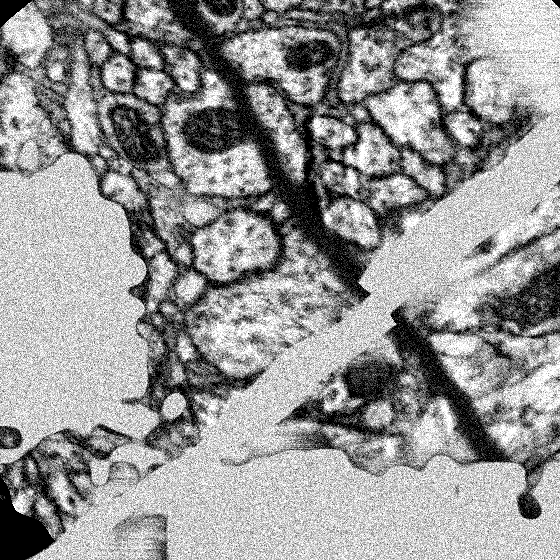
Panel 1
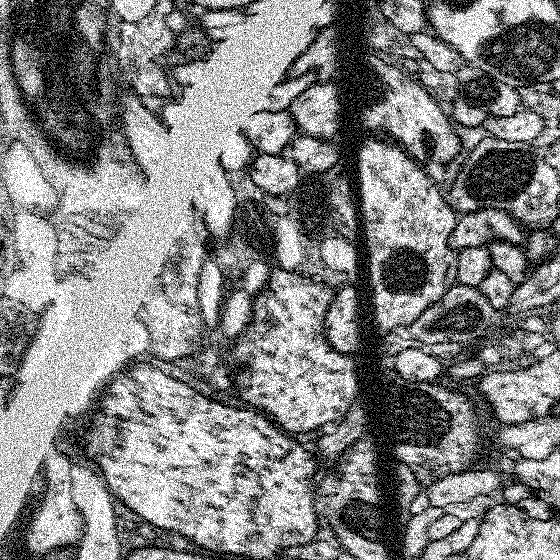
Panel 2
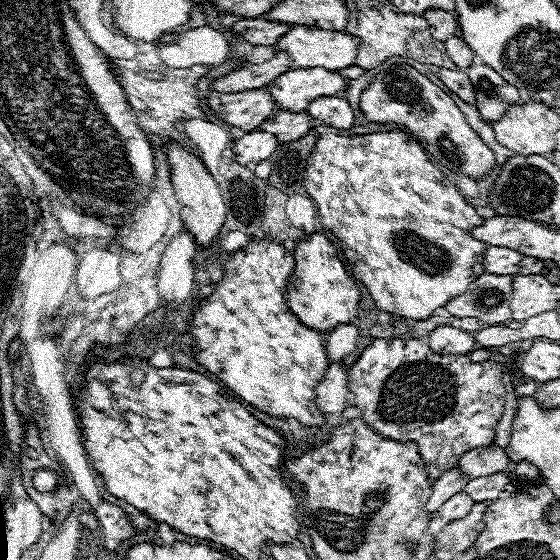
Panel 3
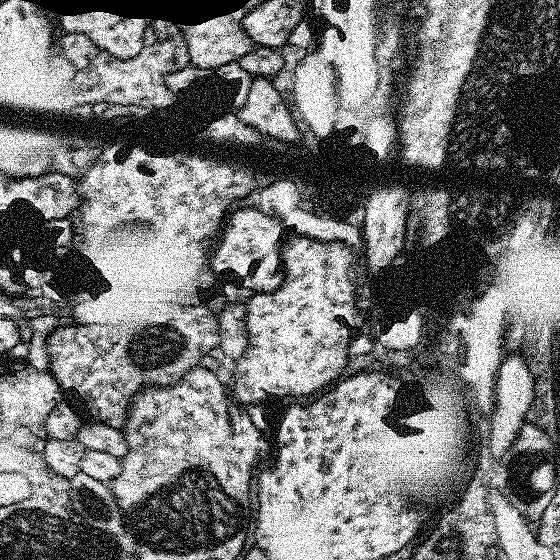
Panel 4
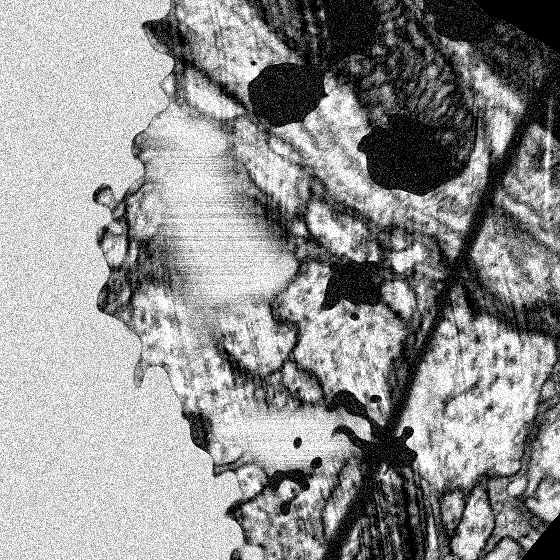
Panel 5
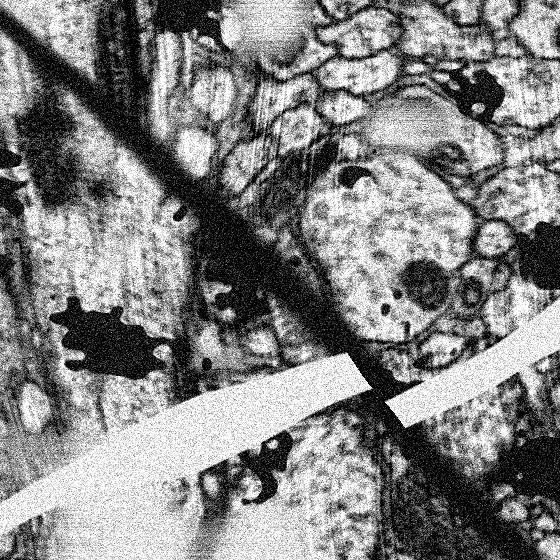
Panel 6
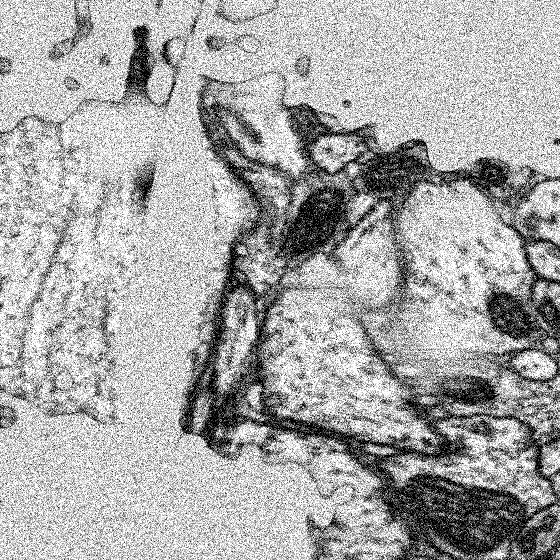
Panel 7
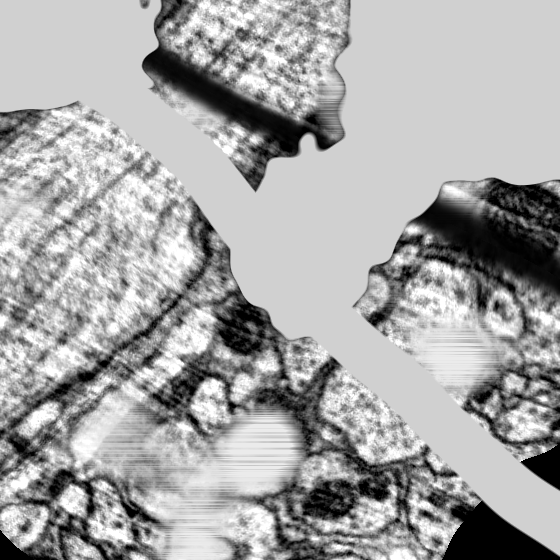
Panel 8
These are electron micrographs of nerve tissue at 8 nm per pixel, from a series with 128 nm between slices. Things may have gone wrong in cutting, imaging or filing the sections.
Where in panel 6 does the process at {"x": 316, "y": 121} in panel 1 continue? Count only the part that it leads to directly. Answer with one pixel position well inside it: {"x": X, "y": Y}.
{"x": 344, "y": 110}

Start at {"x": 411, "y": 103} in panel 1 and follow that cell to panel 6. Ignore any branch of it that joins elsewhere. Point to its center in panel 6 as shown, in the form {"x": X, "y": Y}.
{"x": 364, "y": 33}

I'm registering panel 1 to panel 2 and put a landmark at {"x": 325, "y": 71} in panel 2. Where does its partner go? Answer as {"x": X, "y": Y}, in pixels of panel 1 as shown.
{"x": 392, "y": 121}

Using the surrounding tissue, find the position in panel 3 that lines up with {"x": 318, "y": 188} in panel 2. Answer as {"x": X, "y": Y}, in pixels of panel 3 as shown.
{"x": 285, "y": 153}

